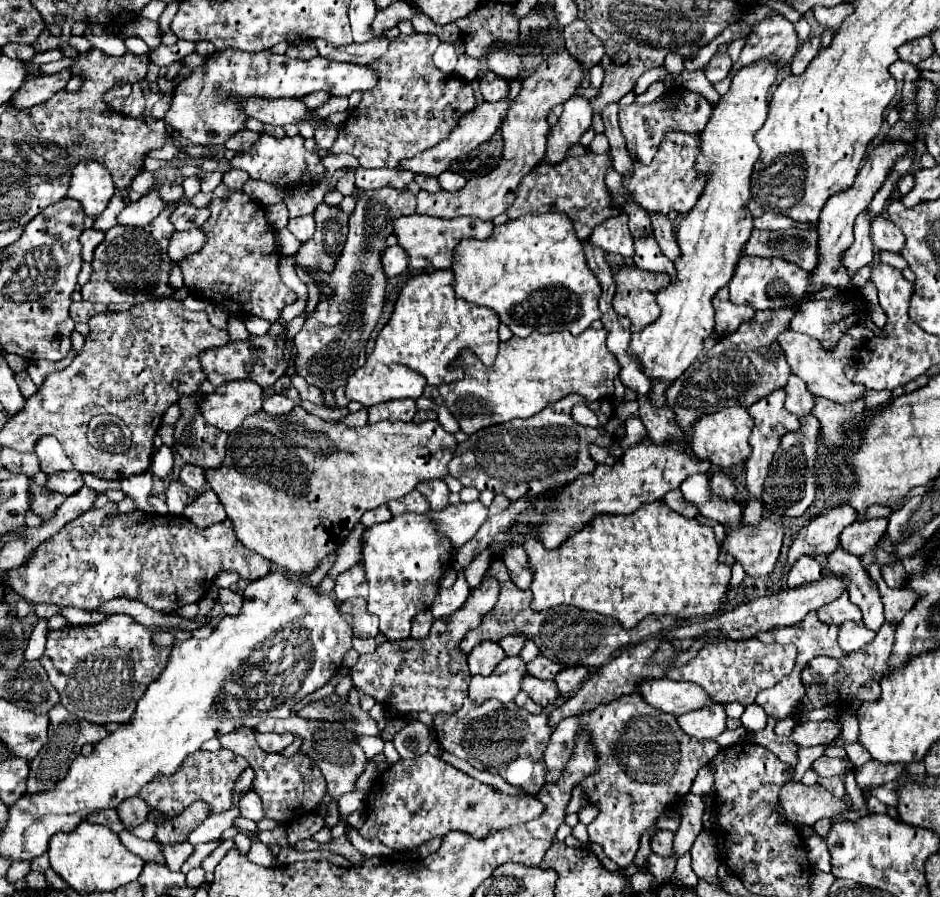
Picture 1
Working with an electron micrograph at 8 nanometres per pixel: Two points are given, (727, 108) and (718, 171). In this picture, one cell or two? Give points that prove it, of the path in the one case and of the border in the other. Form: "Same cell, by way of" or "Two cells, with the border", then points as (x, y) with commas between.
Same cell, by way of (726, 139)

